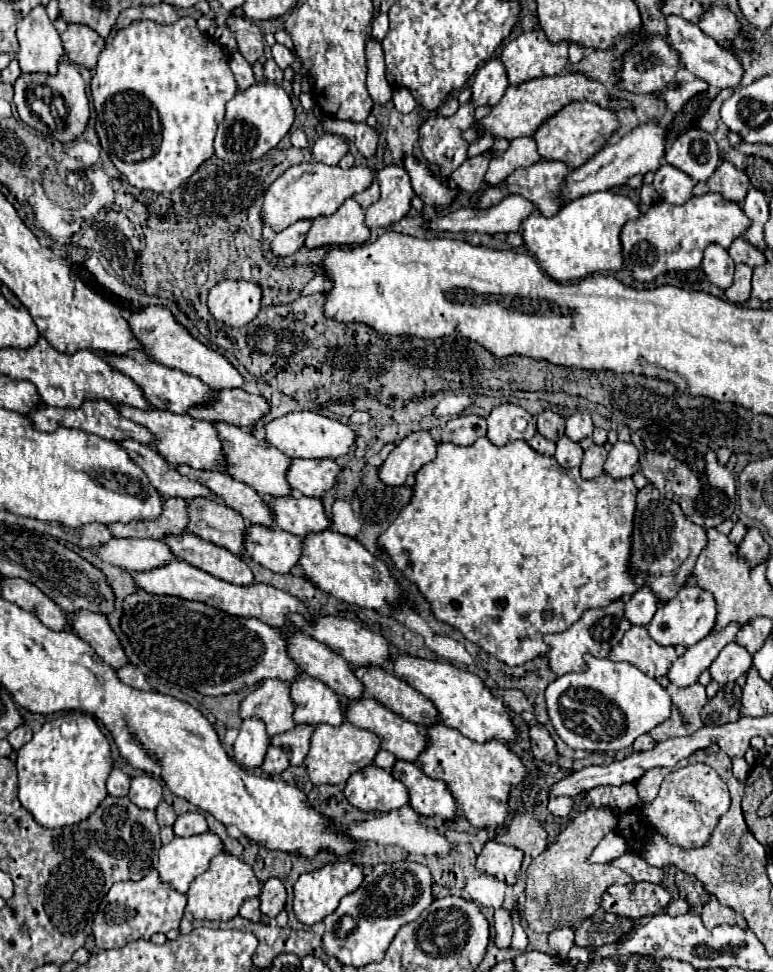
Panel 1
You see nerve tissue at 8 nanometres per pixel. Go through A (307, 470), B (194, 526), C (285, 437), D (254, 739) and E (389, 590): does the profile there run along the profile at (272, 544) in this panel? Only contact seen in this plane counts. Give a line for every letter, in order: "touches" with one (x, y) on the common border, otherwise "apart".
A: apart
B: touches (243, 541)
C: apart
D: apart
E: touches (300, 553)

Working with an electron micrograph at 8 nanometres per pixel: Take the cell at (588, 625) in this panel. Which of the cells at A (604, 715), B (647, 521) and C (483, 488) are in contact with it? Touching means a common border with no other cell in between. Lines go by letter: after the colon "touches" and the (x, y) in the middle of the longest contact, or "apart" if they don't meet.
A: touches (584, 662)
B: apart
C: touches (572, 623)

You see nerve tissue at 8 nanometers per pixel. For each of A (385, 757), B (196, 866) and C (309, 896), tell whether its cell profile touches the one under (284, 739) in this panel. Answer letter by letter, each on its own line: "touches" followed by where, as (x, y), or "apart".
A: apart
B: apart
C: apart

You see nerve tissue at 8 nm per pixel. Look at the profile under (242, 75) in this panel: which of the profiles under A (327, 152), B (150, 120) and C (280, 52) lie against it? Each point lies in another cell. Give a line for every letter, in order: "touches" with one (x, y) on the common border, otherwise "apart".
A: apart
B: touches (233, 73)
C: apart

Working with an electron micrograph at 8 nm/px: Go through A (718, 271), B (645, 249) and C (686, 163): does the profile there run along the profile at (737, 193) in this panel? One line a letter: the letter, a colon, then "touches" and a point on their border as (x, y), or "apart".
A: apart
B: touches (720, 194)
C: touches (710, 175)

